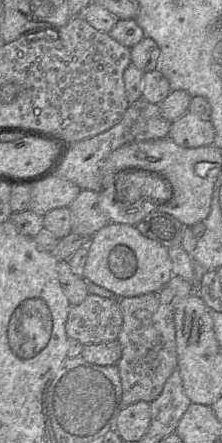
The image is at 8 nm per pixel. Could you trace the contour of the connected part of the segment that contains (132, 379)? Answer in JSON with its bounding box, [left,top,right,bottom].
[117,276,194,410]

